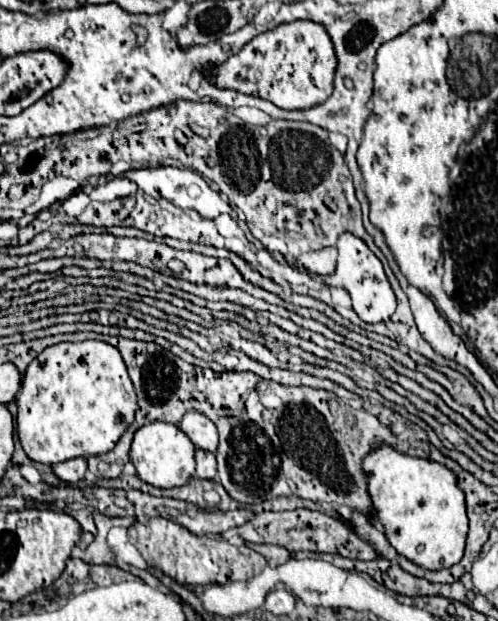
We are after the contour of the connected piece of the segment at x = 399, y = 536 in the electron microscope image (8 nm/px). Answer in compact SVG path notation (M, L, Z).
M381 446L367 454L363 470L369 474L369 494L377 510L377 520L385 526L391 546L427 570L441 570L463 558L467 538L465 496L457 486L457 476L445 466L427 458L411 458Z

